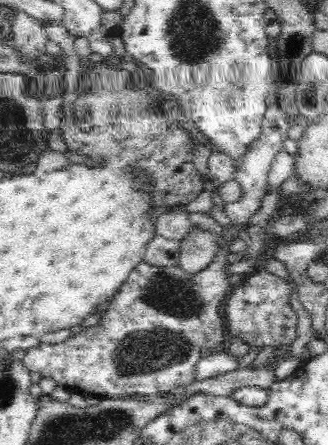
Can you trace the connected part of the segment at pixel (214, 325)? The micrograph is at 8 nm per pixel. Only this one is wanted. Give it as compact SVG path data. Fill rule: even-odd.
M274 90L268 96L268 111L266 111L264 115L264 121L262 122L262 137L256 141L256 143L252 143L249 145L248 151L238 159L235 159L235 165L238 165L238 169L235 172L235 179L238 184L240 184L240 188L242 189L242 196L235 203L226 203L222 208L224 213L228 216L229 225L222 226L222 233L218 235L217 238L217 247L216 253L210 261L210 265L206 265L203 269L200 269L198 273L187 273L184 271L184 268L179 265L174 265L170 267L160 267L150 265L149 263L140 262L131 272L130 275L126 278L126 281L118 288L118 291L112 296L110 300L110 304L108 305L106 311L100 314L100 319L96 325L90 328L82 328L82 331L78 335L72 335L68 337L66 341L62 341L56 344L49 344L40 342L36 347L29 348L25 350L25 355L23 359L23 364L26 366L26 369L30 371L38 371L41 373L42 377L52 377L54 381L56 381L57 385L66 386L68 389L76 391L76 393L80 393L88 396L95 396L99 399L120 399L126 397L135 397L136 395L148 395L150 397L157 397L160 395L164 395L168 392L171 392L177 387L184 387L189 384L193 384L197 380L195 379L195 369L196 363L200 361L200 351L202 349L213 349L220 350L220 345L225 341L224 332L225 332L225 320L223 316L223 312L221 311L222 303L225 302L226 295L229 294L229 291L232 290L232 285L230 284L228 277L230 275L229 267L231 266L231 262L228 261L227 256L232 252L230 247L233 243L239 238L239 235L242 231L247 231L247 224L250 221L250 218L261 209L263 199L268 194L267 185L268 185L268 172L270 171L272 161L276 157L276 153L283 149L284 141L288 138L288 130L292 125L292 120L290 120L290 116L284 113L284 111L280 110L280 105L278 104L278 97L276 97L276 93Z

